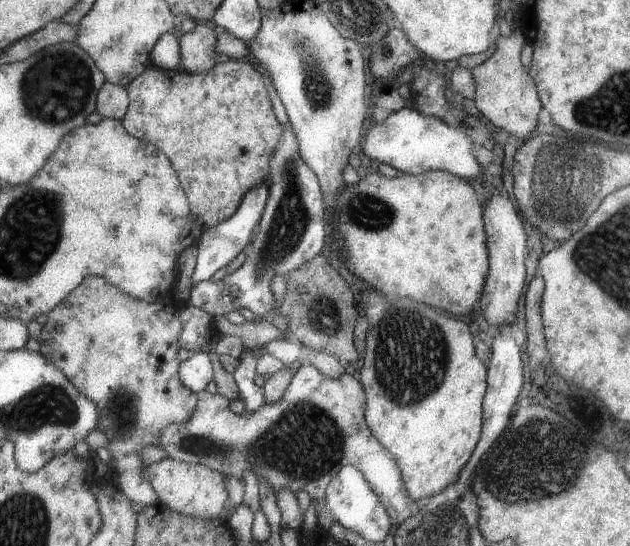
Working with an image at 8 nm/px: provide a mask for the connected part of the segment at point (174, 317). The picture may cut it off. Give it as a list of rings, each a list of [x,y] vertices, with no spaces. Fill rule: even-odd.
[[[90,276],[81,286],[80,289],[73,291],[68,298],[65,299],[51,314],[48,323],[43,327],[42,339],[42,353],[48,355],[50,359],[54,359],[54,363],[61,367],[70,379],[80,388],[80,391],[87,395],[91,400],[97,404],[97,409],[100,410],[101,419],[100,424],[96,429],[106,434],[108,438],[107,445],[105,446],[111,453],[111,462],[109,463],[110,470],[115,470],[120,489],[131,499],[134,503],[139,503],[143,507],[154,506],[158,504],[157,491],[154,487],[150,487],[150,483],[142,478],[142,472],[149,465],[144,458],[142,458],[142,449],[157,445],[161,439],[163,431],[171,424],[180,422],[188,422],[193,414],[196,413],[196,392],[187,388],[185,384],[180,383],[178,379],[178,339],[183,330],[183,321],[178,309],[170,303],[148,303],[146,300],[141,300],[123,292],[118,286],[110,283],[106,278],[98,276]]]

